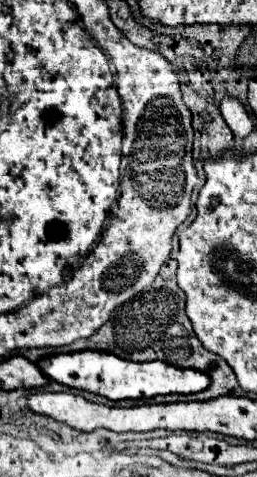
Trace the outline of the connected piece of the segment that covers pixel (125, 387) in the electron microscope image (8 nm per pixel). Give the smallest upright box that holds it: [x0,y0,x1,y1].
[38,350,210,400]

